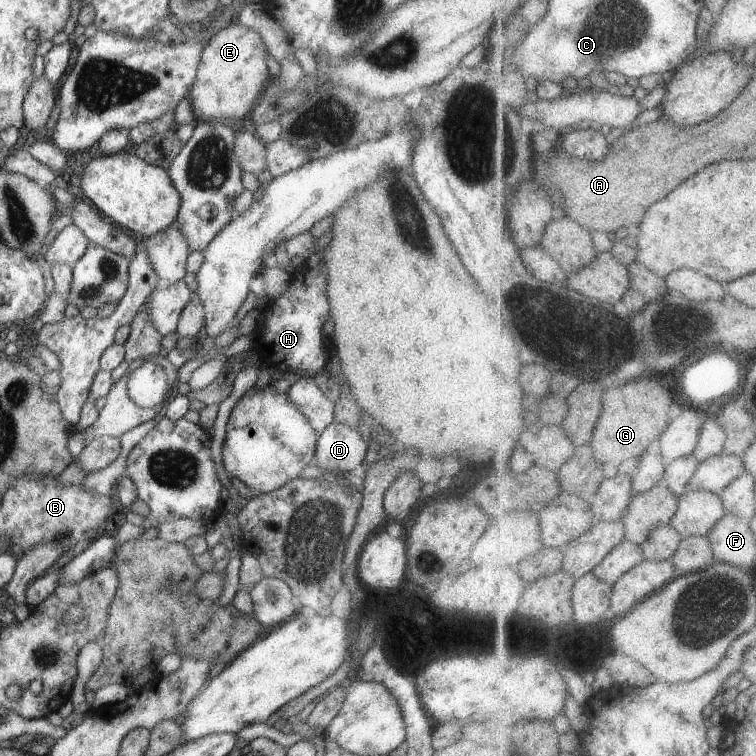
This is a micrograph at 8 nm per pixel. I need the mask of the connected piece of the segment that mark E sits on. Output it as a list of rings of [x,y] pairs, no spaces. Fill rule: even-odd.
[[[236,22],[228,23],[208,40],[188,94],[197,116],[196,122],[248,116],[272,78],[268,72],[269,50],[264,41],[256,30]]]

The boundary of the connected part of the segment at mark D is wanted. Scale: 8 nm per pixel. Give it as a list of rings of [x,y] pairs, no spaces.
[[[334,422],[317,438],[317,466],[339,476],[352,472],[362,466],[368,447],[359,430]]]

